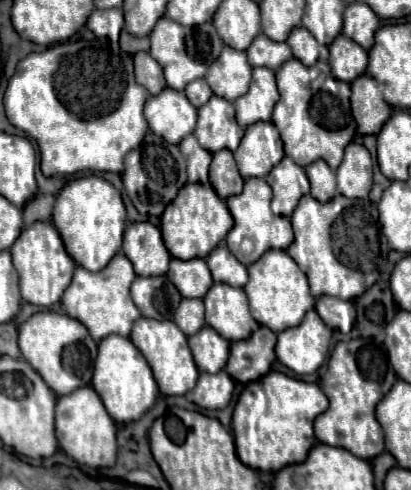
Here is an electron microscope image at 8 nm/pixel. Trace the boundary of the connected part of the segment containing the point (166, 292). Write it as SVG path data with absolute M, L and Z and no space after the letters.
M137 276L131 284L131 298L143 316L155 320L171 320L181 302L181 294L165 276Z

